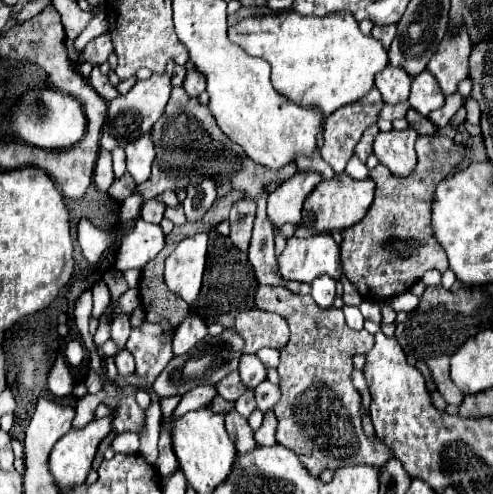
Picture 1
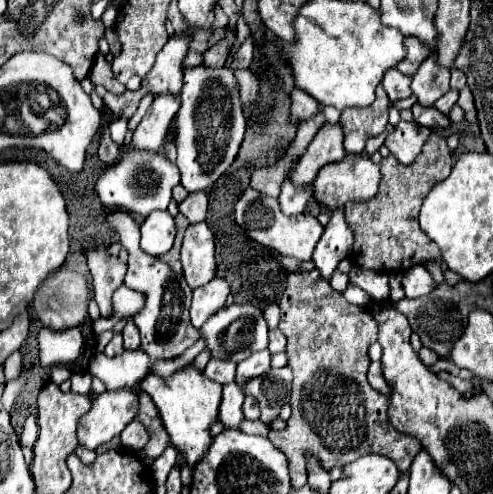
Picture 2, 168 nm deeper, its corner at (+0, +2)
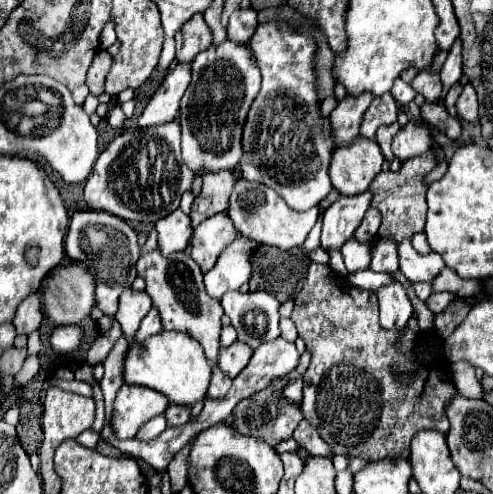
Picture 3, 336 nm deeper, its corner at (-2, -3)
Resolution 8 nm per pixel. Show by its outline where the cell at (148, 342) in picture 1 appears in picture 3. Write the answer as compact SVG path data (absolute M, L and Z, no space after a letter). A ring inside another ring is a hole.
M158 249L146 253L136 263L138 275L146 281L146 293L152 299L152 305L160 313L162 331L182 331L194 337L210 363L216 363L218 357L218 339L220 339L220 319L224 315L222 305L214 299L210 299L204 291L202 283L202 271L200 267L188 257L186 253L172 253L168 257L162 257Z

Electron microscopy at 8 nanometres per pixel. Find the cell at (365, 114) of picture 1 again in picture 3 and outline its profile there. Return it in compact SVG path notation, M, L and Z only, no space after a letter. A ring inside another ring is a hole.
M390 93L376 97L364 113L364 119L362 119L362 125L360 125L360 137L374 139L376 129L382 127L382 125L394 123L396 117L398 117L398 105L396 105L394 97Z

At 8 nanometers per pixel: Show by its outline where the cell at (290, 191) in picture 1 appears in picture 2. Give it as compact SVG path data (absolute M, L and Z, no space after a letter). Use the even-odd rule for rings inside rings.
M322 124L318 134L308 144L304 156L298 162L298 168L294 170L294 182L306 184L312 182L318 174L318 170L324 164L338 162L346 156L344 150L344 130L342 124Z

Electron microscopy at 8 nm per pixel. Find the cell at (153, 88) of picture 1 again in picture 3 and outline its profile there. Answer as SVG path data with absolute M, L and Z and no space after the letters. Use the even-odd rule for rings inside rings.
M200 13L182 25L182 29L176 31L174 39L176 39L176 65L190 63L200 51L208 49L212 43L210 29Z

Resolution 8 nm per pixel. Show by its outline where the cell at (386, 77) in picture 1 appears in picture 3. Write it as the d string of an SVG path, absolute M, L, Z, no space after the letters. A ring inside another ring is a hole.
M396 79L394 81L394 87L392 87L392 97L400 103L400 105L408 105L412 99L414 99L414 95L416 95L416 91L408 85L408 83L404 83L402 79Z

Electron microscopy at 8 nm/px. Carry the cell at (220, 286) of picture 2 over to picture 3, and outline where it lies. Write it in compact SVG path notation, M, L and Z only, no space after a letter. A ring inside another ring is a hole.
M236 237L226 251L218 257L212 273L204 275L206 293L212 299L220 299L226 291L236 291L250 279L250 257L260 243L248 237Z

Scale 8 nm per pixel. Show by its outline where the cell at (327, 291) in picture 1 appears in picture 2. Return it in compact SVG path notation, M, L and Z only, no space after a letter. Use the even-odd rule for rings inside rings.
M336 208L330 212L330 220L324 226L322 238L318 240L312 260L318 266L318 270L322 272L322 276L326 276L326 280L330 280L332 272L336 270L336 266L340 264L340 260L350 256L354 244L354 234L350 230L350 226L346 224L344 218L344 210Z

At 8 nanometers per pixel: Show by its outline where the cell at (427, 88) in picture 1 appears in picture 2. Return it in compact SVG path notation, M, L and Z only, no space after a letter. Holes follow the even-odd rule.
M432 52L412 76L412 94L422 106L434 106L450 90L450 70L438 66L436 52Z

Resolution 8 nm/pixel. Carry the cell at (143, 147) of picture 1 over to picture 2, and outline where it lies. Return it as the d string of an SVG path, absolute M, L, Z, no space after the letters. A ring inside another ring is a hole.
M162 94L158 98L154 98L146 116L140 120L140 124L134 130L132 144L136 148L146 148L146 150L162 148L166 132L174 120L176 112L178 112L178 96Z

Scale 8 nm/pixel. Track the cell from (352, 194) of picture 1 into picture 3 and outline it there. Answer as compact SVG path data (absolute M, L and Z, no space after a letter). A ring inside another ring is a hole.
M358 137L350 147L338 147L330 159L330 181L344 197L360 195L380 173L384 157L376 141Z

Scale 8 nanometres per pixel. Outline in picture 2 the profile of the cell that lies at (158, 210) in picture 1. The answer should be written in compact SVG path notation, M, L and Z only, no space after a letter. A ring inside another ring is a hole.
M130 148L112 166L106 166L102 170L94 190L104 208L112 208L112 210L118 208L146 218L154 210L168 208L168 202L172 198L172 188L178 182L180 182L178 166L172 160L168 160L168 156L162 150L150 152L150 150Z

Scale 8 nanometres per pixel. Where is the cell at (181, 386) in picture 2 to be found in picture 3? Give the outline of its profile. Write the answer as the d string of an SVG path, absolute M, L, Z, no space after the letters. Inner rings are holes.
M158 333L146 339L142 345L130 343L128 347L128 357L124 361L124 381L156 389L158 393L164 393L164 397L168 397L172 405L194 407L196 403L204 401L210 387L210 379L212 365L204 357L200 345L186 333Z

